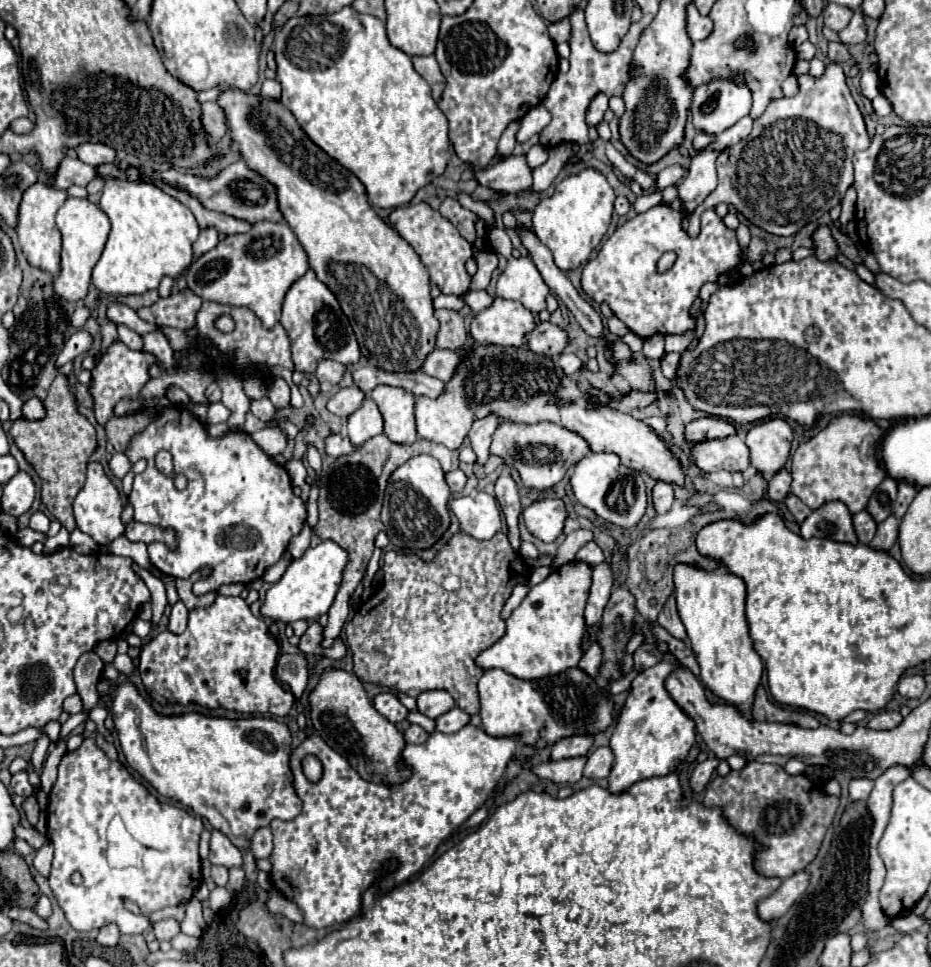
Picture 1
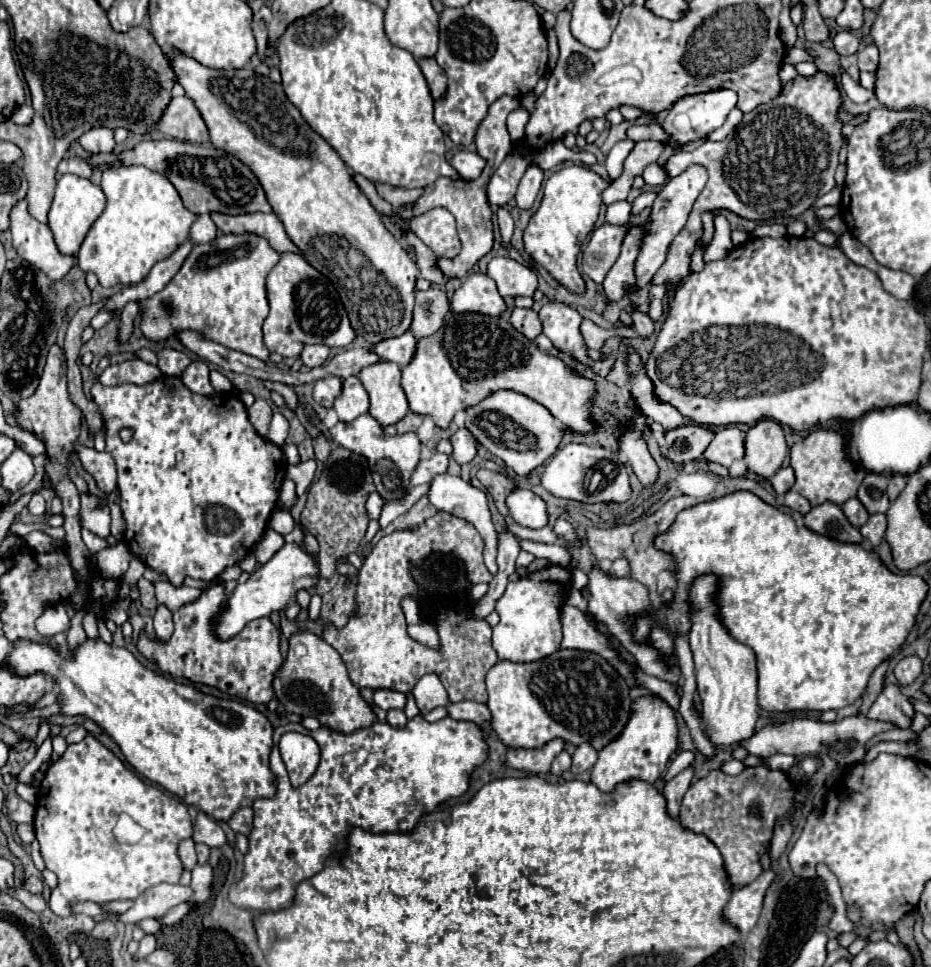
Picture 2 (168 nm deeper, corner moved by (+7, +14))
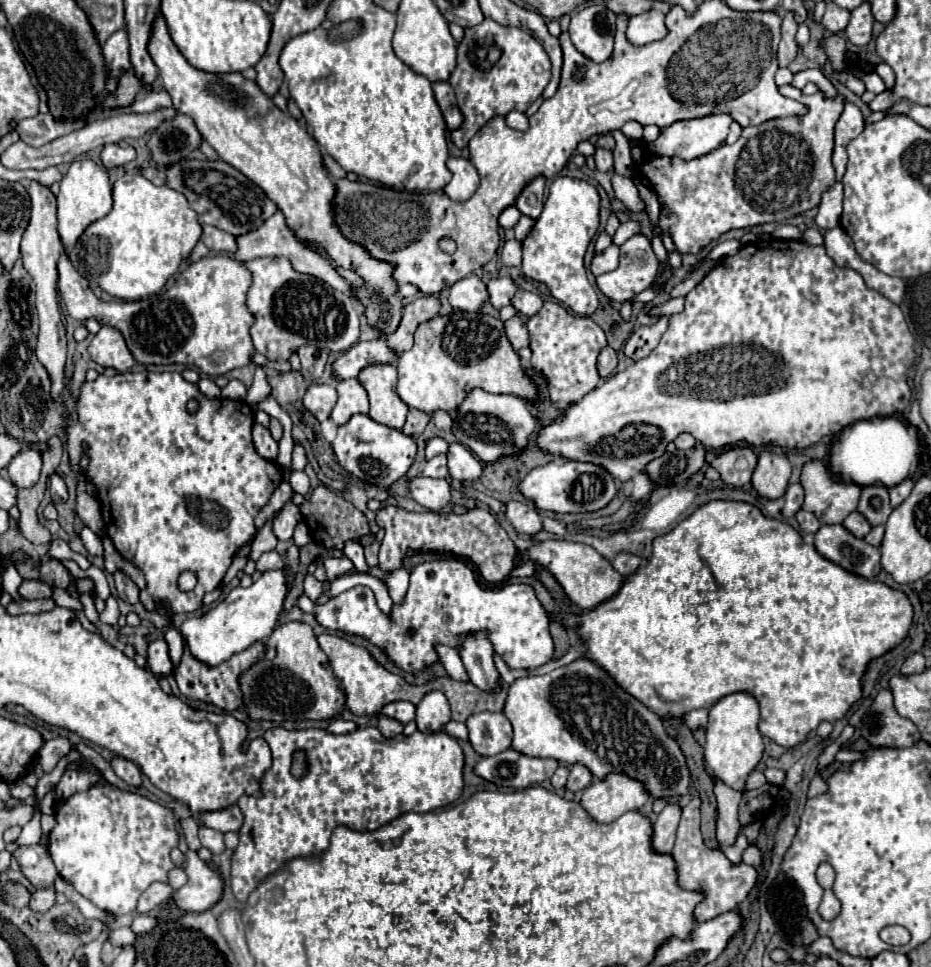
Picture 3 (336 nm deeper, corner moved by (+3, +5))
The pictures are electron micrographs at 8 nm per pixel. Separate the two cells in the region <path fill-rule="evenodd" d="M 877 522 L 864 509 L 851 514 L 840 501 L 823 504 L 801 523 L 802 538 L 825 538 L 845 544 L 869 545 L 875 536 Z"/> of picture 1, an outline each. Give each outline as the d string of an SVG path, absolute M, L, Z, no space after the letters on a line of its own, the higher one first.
M840 501L823 504L801 523L802 538L825 538L833 542L859 544L854 531L853 514Z
M864 509L862 512L853 514L853 525L859 543L869 545L877 530L877 522L874 518Z

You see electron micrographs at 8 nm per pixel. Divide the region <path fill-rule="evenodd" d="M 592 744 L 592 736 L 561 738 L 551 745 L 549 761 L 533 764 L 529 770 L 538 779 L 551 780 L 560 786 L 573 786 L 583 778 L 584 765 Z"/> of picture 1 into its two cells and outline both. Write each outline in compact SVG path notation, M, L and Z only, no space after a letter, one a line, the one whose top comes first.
M574 736L571 738L561 738L555 742L550 750L550 762L557 760L567 760L568 758L587 757L593 744L592 736Z
M587 757L568 758L557 762L533 764L530 769L538 779L551 780L557 785L573 786L583 778Z

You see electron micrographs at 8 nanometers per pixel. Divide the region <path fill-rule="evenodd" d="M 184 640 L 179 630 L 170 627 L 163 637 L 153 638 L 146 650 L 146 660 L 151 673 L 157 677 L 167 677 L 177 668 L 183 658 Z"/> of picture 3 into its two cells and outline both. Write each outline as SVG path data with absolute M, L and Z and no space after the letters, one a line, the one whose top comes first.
M170 627L166 633L164 633L164 641L167 643L168 655L173 663L173 668L177 668L183 658L184 653L184 640L179 634L179 630L174 627Z
M163 637L153 638L146 650L146 660L154 676L167 677L174 672L173 663L168 655L167 643Z

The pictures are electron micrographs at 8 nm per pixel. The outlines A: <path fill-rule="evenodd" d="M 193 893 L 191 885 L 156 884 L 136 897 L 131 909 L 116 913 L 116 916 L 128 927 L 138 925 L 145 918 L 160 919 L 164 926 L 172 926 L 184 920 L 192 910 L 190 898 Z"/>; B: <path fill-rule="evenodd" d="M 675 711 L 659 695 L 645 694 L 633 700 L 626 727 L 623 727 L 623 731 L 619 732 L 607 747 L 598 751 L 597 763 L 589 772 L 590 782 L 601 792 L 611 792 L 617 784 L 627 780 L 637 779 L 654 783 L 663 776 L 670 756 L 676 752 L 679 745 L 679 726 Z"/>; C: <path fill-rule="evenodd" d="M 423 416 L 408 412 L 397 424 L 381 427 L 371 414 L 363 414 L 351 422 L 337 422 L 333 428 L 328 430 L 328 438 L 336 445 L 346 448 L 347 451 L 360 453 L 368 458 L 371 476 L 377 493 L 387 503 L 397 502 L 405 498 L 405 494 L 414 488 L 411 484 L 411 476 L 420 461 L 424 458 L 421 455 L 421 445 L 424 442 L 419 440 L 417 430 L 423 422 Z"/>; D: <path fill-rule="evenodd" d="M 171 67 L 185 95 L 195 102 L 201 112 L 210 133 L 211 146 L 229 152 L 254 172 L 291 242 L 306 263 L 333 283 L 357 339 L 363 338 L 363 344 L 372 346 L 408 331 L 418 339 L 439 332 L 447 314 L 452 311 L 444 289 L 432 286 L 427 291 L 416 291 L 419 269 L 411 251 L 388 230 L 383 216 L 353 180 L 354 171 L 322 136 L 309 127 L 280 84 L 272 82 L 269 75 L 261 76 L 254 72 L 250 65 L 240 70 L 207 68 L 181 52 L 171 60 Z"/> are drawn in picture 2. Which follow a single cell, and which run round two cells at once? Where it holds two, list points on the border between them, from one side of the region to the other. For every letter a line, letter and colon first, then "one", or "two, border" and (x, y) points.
A: two, border (189, 903), (178, 903), (159, 918)
B: one
C: two, border (384, 427), (383, 430), (389, 435), (400, 435), (407, 431), (414, 432)
D: two, border (416, 291), (414, 293), (415, 300), (410, 330)

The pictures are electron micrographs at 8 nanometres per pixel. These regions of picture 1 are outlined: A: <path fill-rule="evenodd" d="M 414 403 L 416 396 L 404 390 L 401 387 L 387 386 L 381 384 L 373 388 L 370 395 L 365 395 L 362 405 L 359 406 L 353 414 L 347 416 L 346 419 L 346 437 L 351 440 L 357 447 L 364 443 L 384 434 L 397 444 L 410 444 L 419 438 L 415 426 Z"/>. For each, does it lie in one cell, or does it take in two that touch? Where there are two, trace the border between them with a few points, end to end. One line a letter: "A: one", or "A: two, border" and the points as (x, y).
A: two, border (369, 395), (382, 416), (383, 432)

